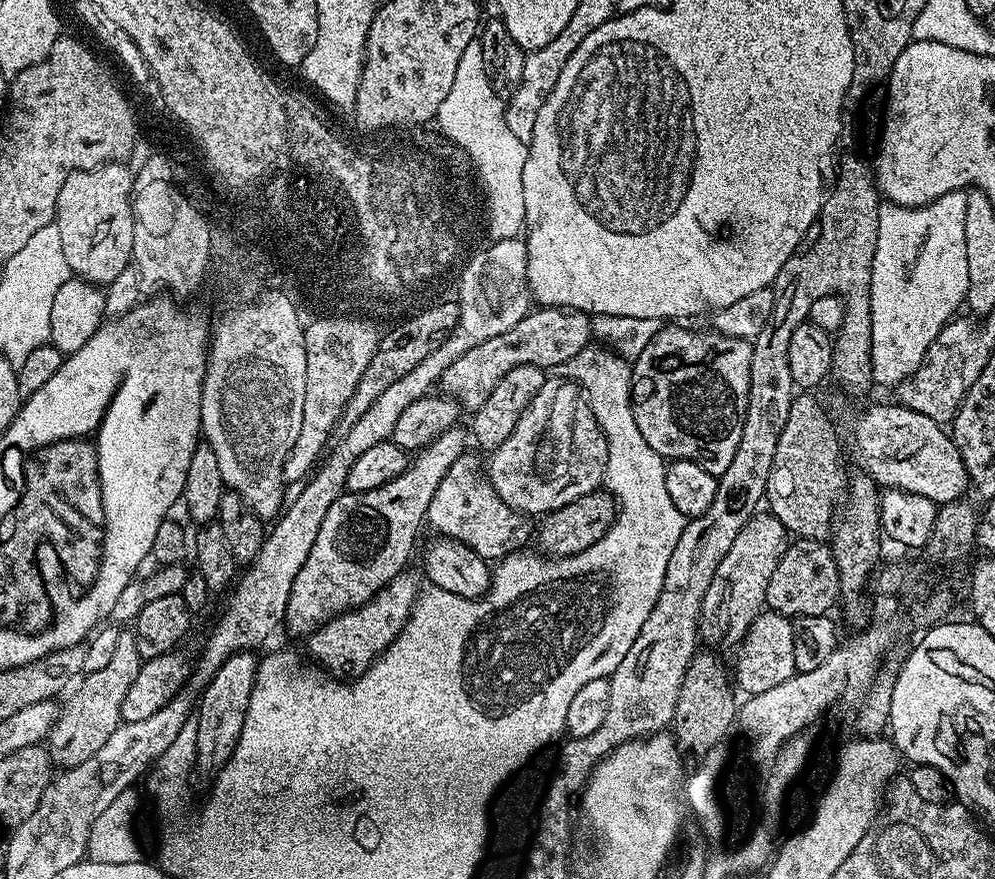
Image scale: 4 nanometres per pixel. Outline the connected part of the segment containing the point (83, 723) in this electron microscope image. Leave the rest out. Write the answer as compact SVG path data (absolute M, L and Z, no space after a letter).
M121 630L118 634L118 646L115 646L110 662L102 670L85 675L71 689L72 697L62 704L46 741L48 757L57 769L78 766L78 762L86 762L86 758L102 750L106 738L110 738L110 734L114 734L114 730L122 723L122 698L126 698L126 690L130 690L134 678L138 678L141 663L142 657L138 650L135 631Z

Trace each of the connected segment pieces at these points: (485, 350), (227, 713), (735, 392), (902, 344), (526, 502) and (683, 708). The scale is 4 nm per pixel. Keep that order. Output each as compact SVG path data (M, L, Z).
M537 307L529 311L522 318L522 322L518 322L518 326L510 326L506 334L498 334L498 338L490 338L490 342L482 342L474 346L474 350L466 350L466 354L462 354L458 362L454 362L444 371L443 391L455 394L461 409L465 413L474 414L490 396L494 386L510 370L514 370L514 366L529 364L552 370L556 364L574 358L583 348L589 347L592 339L589 313L576 312L572 308Z
M251 651L236 652L208 679L203 685L201 696L198 696L198 711L195 718L198 722L198 736L195 767L219 770L230 758L238 738L242 734L242 722L246 722L246 706L250 704L250 694L256 681L257 657Z
M664 326L631 365L631 397L634 421L642 437L663 458L693 460L711 476L719 478L730 466L738 442L742 442L744 412L748 409L750 362L753 345L733 336L722 336L708 330L703 336L688 328Z
M963 191L942 194L942 198L931 200L920 208L903 208L897 204L885 203L878 218L878 246L874 250L874 266L870 282L870 322L872 323L872 379L878 385L895 386L908 379L918 370L924 360L926 350L934 342L944 325L957 315L956 312L968 299L968 275L966 274L966 195Z
M553 375L545 379L542 390L534 394L534 398L518 418L518 426L514 426L510 438L506 438L506 442L502 442L502 446L494 449L489 456L492 457L488 464L486 460L486 475L502 502L506 502L516 512L539 517L597 491L604 484L607 438L604 437L580 384L566 377Z
M697 651L684 672L673 716L672 734L677 747L687 750L714 743L726 735L731 726L733 729L737 716L738 702L726 682L723 666L716 664L714 653Z

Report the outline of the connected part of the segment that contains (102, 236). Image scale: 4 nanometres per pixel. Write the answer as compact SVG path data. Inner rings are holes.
M124 162L103 164L100 168L92 168L89 172L72 172L66 178L62 190L58 194L56 219L54 223L62 238L63 253L69 262L69 270L73 277L88 281L89 284L106 286L122 274L133 263L132 247L134 246L136 218L132 213L133 169Z

